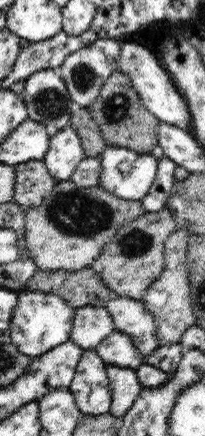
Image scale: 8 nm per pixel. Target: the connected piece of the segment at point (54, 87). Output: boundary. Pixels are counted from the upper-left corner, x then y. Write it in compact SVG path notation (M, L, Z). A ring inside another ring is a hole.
M38 70L30 74L21 95L29 120L44 124L50 137L71 125L75 105L57 70Z

